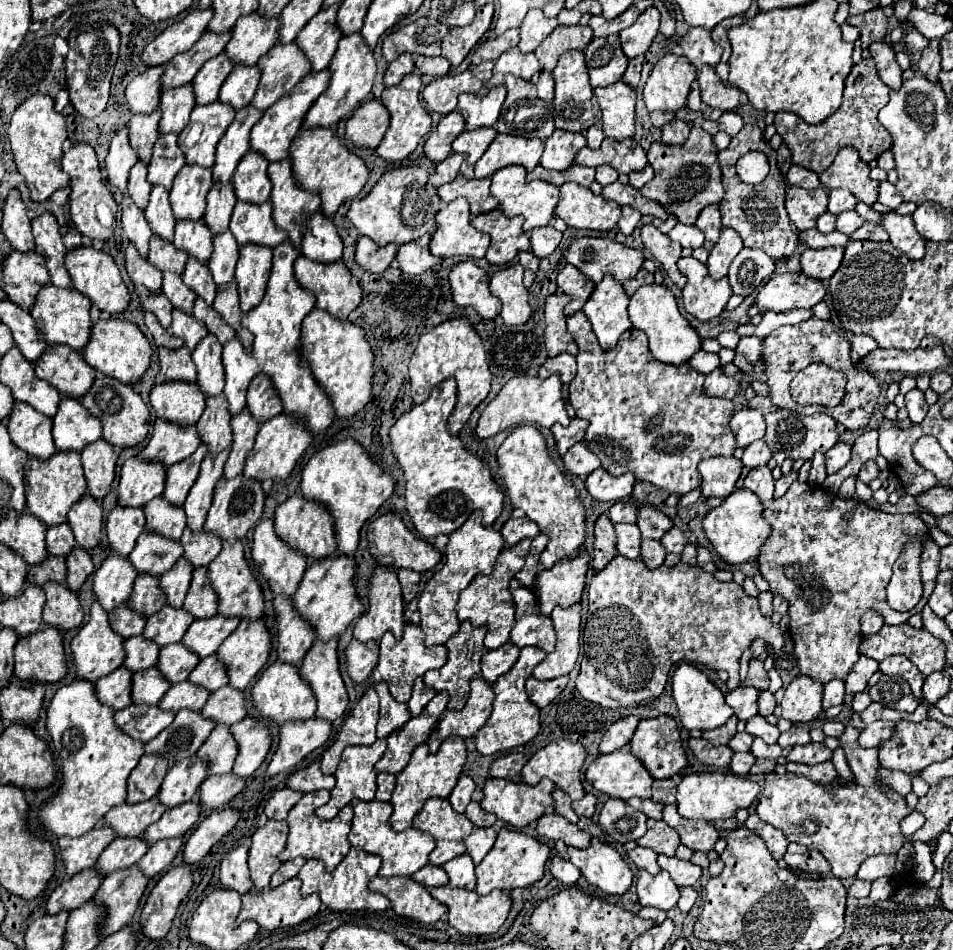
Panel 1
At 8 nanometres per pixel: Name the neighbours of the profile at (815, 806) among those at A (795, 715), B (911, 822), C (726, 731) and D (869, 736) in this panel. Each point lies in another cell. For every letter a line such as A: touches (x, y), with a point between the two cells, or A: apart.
A: apart
B: touches (900, 827)
C: apart
D: apart

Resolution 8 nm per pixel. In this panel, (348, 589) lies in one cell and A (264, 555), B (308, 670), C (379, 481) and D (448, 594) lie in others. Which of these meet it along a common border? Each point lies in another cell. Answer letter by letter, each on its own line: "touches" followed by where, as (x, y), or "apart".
A: touches (301, 578)
B: touches (327, 640)
C: touches (344, 553)
D: apart

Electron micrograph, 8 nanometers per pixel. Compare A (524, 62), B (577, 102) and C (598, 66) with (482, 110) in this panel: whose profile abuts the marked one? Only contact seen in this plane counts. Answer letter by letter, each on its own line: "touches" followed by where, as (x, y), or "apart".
A: touches (496, 85)
B: apart
C: apart

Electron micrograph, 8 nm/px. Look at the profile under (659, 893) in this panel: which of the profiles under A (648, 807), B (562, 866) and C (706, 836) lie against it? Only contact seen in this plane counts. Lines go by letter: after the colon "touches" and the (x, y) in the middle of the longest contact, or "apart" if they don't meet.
A: apart
B: apart
C: apart

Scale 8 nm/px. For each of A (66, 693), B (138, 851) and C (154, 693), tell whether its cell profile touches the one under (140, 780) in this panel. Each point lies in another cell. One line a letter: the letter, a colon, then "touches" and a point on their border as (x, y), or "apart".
A: touches (129, 776)
B: apart
C: apart

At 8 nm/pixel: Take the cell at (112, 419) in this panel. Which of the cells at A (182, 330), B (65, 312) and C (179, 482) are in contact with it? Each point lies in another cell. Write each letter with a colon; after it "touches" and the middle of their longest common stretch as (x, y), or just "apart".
A: apart
B: apart
C: apart

